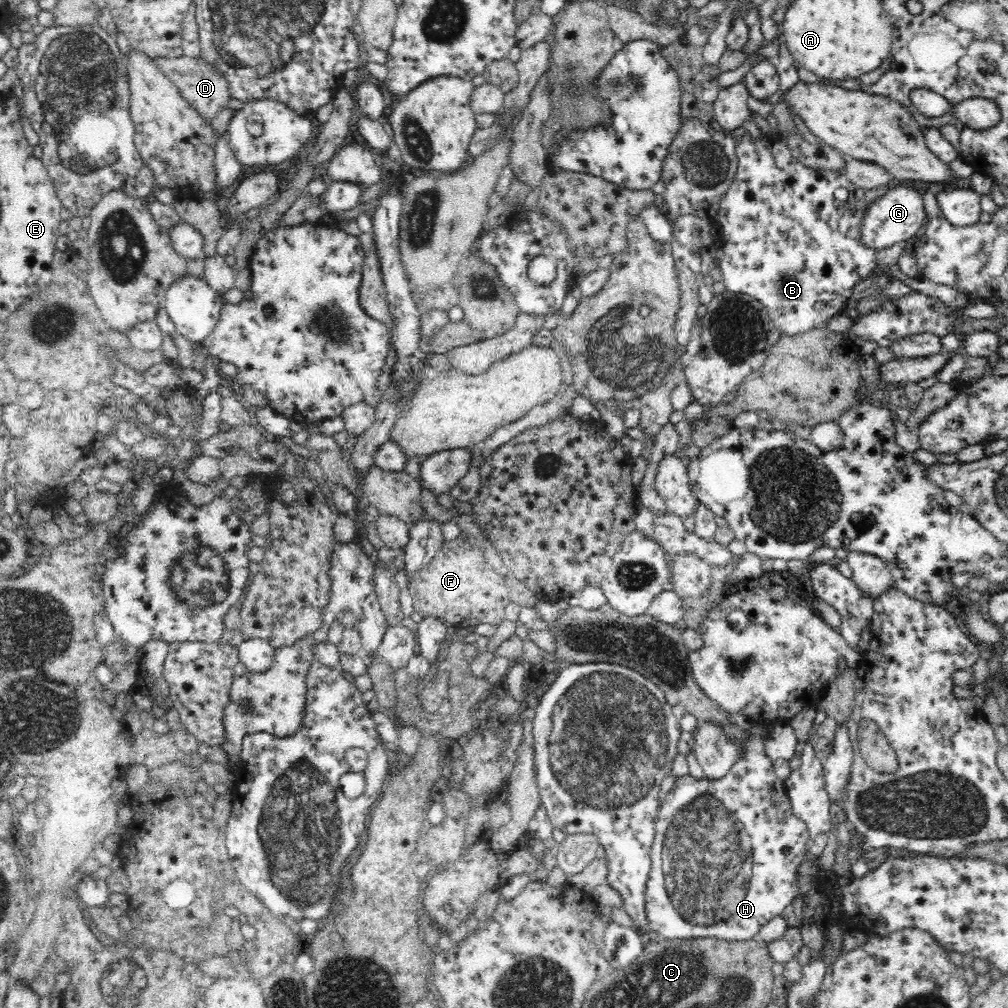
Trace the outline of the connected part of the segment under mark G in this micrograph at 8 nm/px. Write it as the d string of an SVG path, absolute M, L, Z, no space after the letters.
M892 184L880 198L867 202L860 220L860 243L871 249L885 249L894 246L900 240L919 236L921 228L925 225L926 212L920 192L903 186L894 188Z

